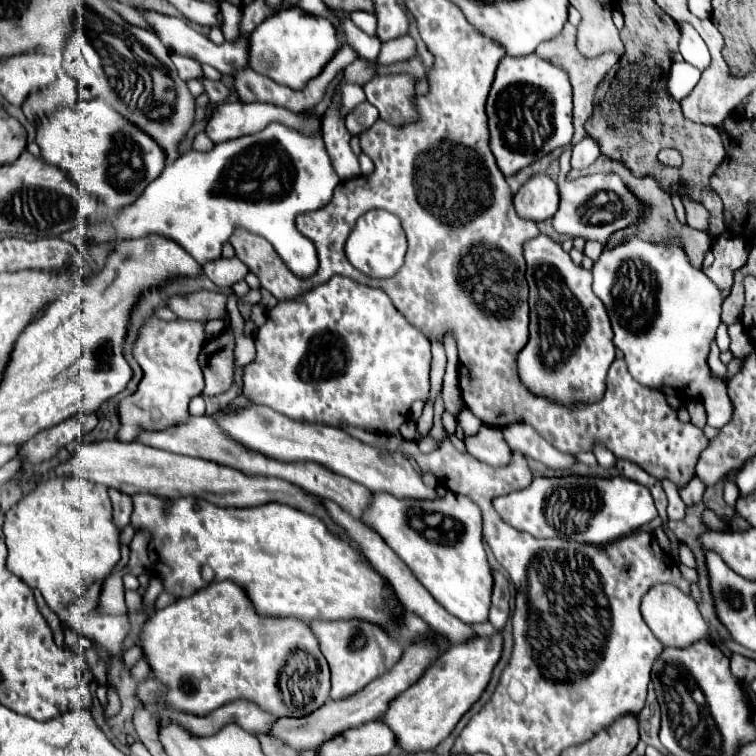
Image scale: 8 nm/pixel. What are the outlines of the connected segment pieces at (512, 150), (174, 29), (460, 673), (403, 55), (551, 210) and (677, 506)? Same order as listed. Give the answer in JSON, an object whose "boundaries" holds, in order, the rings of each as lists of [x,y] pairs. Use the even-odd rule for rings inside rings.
{"boundaries":[[[[531,53],[525,57],[505,55],[497,67],[487,99],[491,149],[505,177],[541,159],[557,147],[571,145],[571,83],[563,69]]],[[[143,11],[143,15],[147,17],[147,21],[155,27],[157,37],[163,41],[163,45],[171,51],[171,53],[181,53],[181,55],[189,55],[193,59],[197,59],[199,63],[207,63],[211,67],[215,67],[217,71],[221,71],[223,75],[235,77],[235,73],[243,67],[249,65],[247,57],[249,57],[249,49],[247,49],[247,37],[249,33],[241,33],[239,39],[235,41],[225,41],[223,45],[215,45],[211,43],[207,37],[203,37],[201,33],[197,33],[195,29],[189,27],[187,21],[177,19],[177,17],[167,17],[167,15],[159,15],[155,11]]],[[[495,633],[493,637],[473,635],[471,639],[467,639],[467,643],[451,645],[415,685],[411,685],[405,693],[391,701],[389,711],[383,715],[383,721],[397,735],[397,745],[403,753],[413,755],[419,751],[435,749],[455,729],[459,719],[471,709],[471,705],[489,685],[493,669],[501,659],[501,651],[501,633]],[[451,701],[455,701],[455,705]]],[[[407,34],[383,43],[380,53],[377,58],[377,65],[389,65],[399,61],[405,61],[407,57],[413,57],[415,51],[415,39]]],[[[537,173],[517,191],[515,209],[521,217],[531,221],[551,219],[559,205],[559,189],[557,183],[545,175]]],[[[661,481],[661,485],[663,485],[663,491],[665,491],[665,495],[667,495],[667,515],[669,515],[669,519],[683,519],[686,514],[686,505],[681,501],[681,497],[679,497],[679,491],[677,491],[677,487],[671,483],[671,481]]]]}

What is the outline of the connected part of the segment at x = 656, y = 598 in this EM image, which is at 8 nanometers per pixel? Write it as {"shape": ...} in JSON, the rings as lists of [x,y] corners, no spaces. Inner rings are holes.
{"shape":[[[659,583],[653,585],[641,601],[641,613],[643,619],[647,621],[649,629],[653,631],[653,635],[665,645],[665,647],[687,647],[707,635],[707,623],[703,621],[699,607],[695,603],[695,599],[687,593],[683,593],[681,589],[677,589],[675,585],[667,585],[667,583]]]}

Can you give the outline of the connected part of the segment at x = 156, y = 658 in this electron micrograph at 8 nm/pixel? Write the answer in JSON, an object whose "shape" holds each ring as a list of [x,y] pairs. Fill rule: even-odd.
{"shape":[[[231,581],[209,585],[195,595],[177,599],[177,603],[157,611],[143,625],[139,645],[145,651],[153,675],[169,687],[165,697],[167,703],[183,713],[207,715],[213,709],[243,697],[255,701],[261,709],[275,717],[305,717],[329,699],[329,667],[309,623],[299,621],[297,617],[263,617],[255,613],[255,607],[247,601],[243,589]],[[293,651],[297,651],[299,659],[295,659],[295,675],[291,675],[291,703],[287,705],[279,689],[279,673],[287,663],[287,655]]]}

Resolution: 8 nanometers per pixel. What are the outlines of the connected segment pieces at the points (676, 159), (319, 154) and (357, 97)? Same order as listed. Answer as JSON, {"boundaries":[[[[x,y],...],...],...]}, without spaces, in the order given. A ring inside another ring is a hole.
{"boundaries":[[[[664,149],[658,154],[658,159],[661,163],[671,167],[681,167],[683,159],[679,151],[676,149]]],[[[269,123],[263,131],[219,143],[209,153],[199,153],[199,151],[183,153],[175,163],[167,165],[151,185],[147,185],[143,195],[133,205],[123,207],[117,215],[111,215],[105,221],[91,221],[87,233],[83,235],[83,241],[99,245],[121,239],[139,239],[151,233],[159,233],[177,241],[183,249],[187,249],[187,253],[197,263],[205,265],[221,257],[221,247],[231,237],[231,231],[237,225],[265,237],[283,257],[283,261],[287,261],[289,269],[295,275],[309,277],[313,269],[317,269],[317,251],[307,237],[303,237],[299,231],[293,231],[295,217],[299,213],[315,211],[327,205],[339,181],[341,179],[331,165],[321,133],[305,135],[283,123]]],[[[343,83],[341,85],[341,99],[339,99],[339,103],[341,103],[339,117],[343,119],[349,113],[351,107],[355,109],[363,101],[365,101],[365,93],[363,93],[361,85],[357,85],[357,83]]]]}

